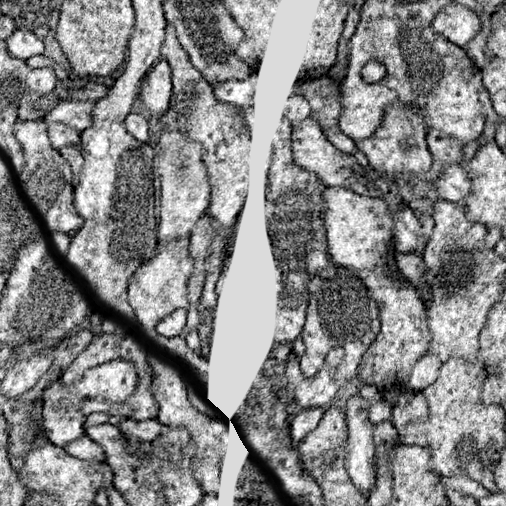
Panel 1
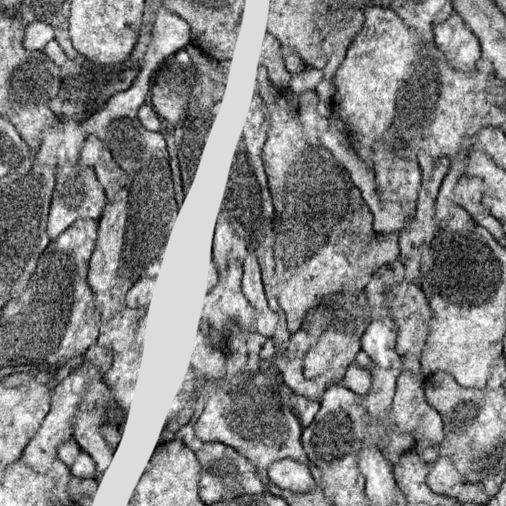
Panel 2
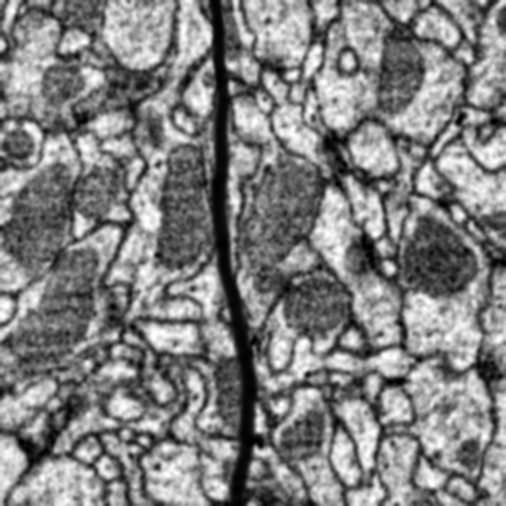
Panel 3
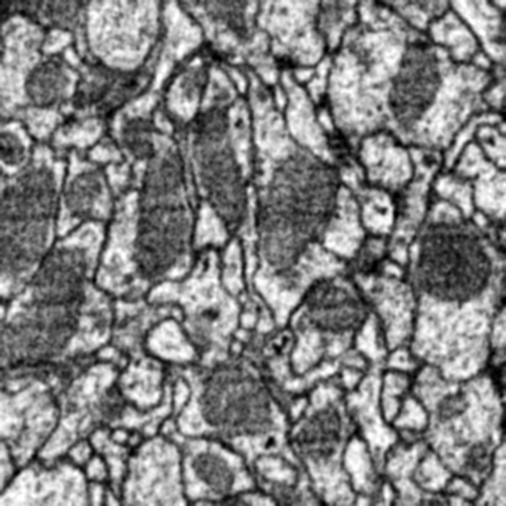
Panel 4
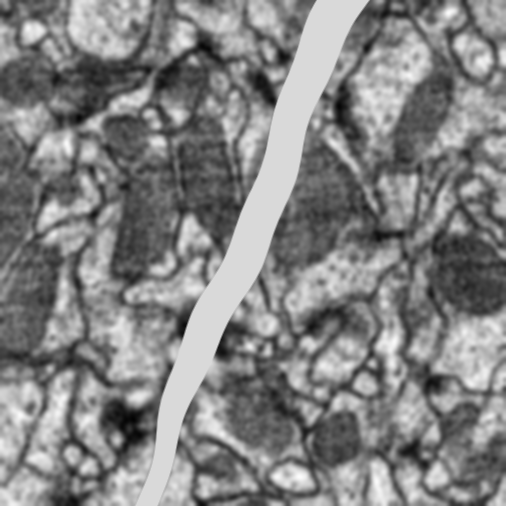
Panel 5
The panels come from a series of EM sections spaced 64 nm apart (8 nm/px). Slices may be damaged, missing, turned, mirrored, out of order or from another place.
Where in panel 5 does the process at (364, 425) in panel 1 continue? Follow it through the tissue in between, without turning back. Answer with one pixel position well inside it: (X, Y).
(383, 499)

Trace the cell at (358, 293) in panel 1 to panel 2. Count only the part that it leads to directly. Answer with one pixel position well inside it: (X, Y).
(334, 329)

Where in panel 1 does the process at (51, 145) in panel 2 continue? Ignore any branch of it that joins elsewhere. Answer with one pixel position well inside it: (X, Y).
(74, 114)

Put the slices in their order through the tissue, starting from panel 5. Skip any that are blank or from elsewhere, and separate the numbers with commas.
5, 2, 4, 3, 1

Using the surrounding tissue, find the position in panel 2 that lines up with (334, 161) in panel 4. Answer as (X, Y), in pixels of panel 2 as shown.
(346, 165)

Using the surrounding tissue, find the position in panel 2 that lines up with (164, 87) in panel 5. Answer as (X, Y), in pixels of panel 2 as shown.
(156, 85)

